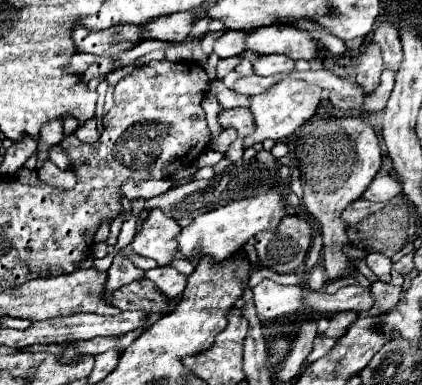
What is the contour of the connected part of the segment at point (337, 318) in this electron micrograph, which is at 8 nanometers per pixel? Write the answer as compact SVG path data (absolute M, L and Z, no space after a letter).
M344 311L344 313L334 315L332 321L330 321L330 327L328 327L326 335L328 335L328 337L334 337L334 339L342 337L342 333L354 323L354 319L356 319L356 313L354 313L354 311Z

